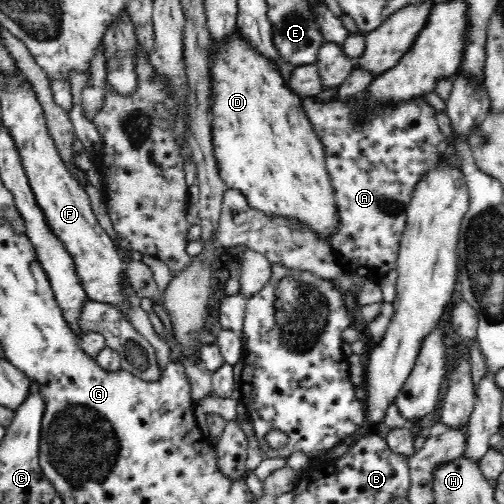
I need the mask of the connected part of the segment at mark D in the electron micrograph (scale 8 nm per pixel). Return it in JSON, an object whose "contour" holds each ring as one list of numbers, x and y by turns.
{"contour":[[234,28,234,32,222,40,210,37,205,54,208,58,213,151,227,188,239,188,250,206,262,210,264,214,298,219,328,240,329,234,337,228,337,209,325,167,323,141,315,133,303,107,302,96,289,87,278,60,260,52,240,28]]}

